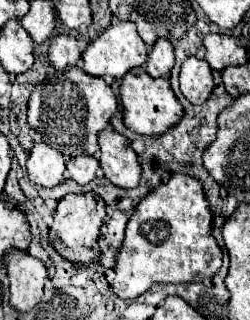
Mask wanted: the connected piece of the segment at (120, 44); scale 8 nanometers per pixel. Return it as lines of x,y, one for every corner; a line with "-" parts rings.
125,21
125,23
113,23
109,25
95,41
89,43
89,47
83,51
83,71
87,75
93,77
111,77
111,79
119,79
123,77
129,69
133,67
141,67
147,61
147,45
143,43
143,39
139,37
135,23
133,21

